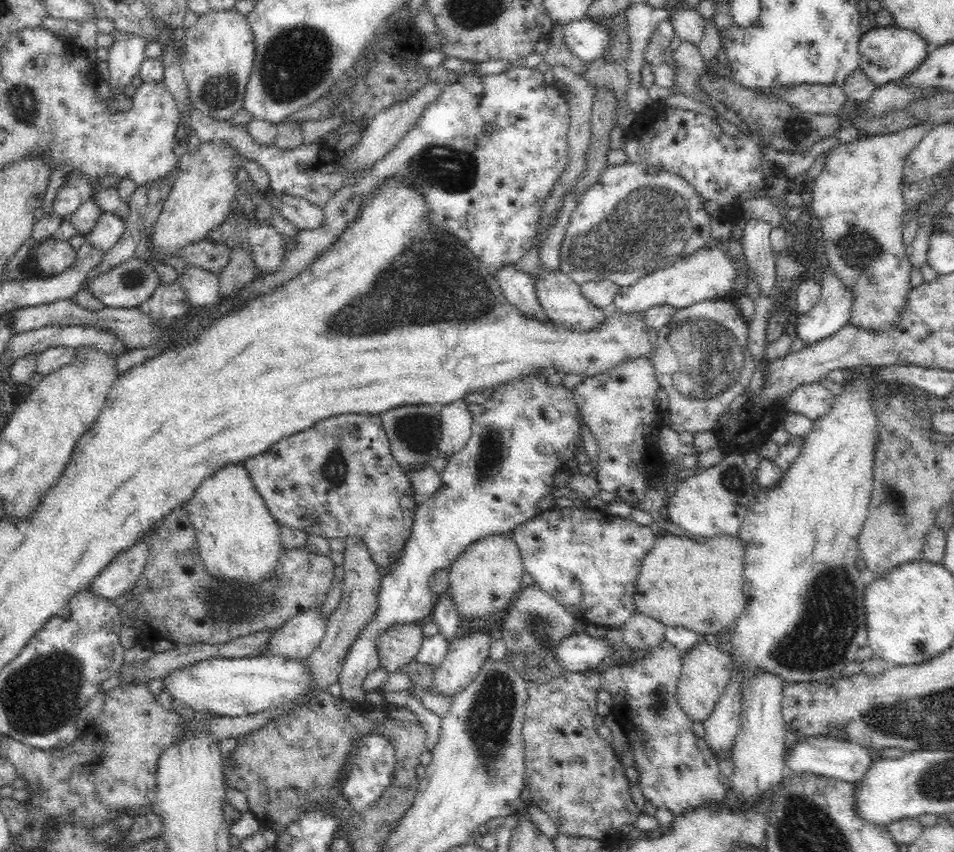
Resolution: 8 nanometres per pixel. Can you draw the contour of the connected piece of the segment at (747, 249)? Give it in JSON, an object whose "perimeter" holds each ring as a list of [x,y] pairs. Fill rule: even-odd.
{"perimeter":[[[748,217],[740,242],[746,264],[756,275],[756,283],[764,295],[770,296],[775,281],[775,251],[770,240],[771,225],[760,218]]]}

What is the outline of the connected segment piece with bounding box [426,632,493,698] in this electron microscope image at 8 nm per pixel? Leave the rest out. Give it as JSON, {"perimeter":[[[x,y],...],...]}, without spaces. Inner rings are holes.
{"perimeter":[[[470,633],[450,642],[444,660],[433,670],[430,694],[453,698],[466,688],[486,660],[492,636],[486,633]]]}

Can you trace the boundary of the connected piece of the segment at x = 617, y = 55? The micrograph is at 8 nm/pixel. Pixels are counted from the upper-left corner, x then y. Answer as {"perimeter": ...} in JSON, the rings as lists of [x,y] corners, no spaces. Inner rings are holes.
{"perimeter":[[[616,15],[602,16],[602,18],[589,18],[590,23],[603,28],[605,32],[608,32],[610,37],[610,44],[602,50],[599,60],[603,63],[608,62],[625,62],[632,53],[632,38],[628,32],[627,27],[624,27],[621,22],[618,21]]]}

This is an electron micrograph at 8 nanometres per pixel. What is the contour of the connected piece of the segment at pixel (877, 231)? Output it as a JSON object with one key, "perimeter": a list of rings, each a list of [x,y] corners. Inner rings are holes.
{"perimeter":[[[922,122],[899,131],[878,133],[867,139],[840,143],[838,148],[821,155],[824,168],[815,180],[811,208],[814,210],[815,220],[820,222],[828,265],[832,266],[838,277],[854,291],[850,323],[858,328],[881,331],[893,327],[906,302],[908,289],[912,287],[908,278],[912,264],[902,245],[901,220],[906,201],[901,189],[901,172],[908,154],[922,142],[934,126],[934,122]]]}

